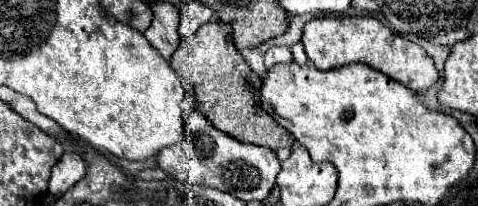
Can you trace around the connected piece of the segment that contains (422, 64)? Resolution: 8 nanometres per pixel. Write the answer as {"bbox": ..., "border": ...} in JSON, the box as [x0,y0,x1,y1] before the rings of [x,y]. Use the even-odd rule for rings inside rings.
{"bbox":[303,17,439,93],"border":[[[321,17],[313,19],[305,25],[303,37],[307,57],[313,61],[317,69],[335,69],[351,63],[365,63],[387,77],[411,87],[415,93],[429,89],[437,83],[439,75],[433,65],[433,59],[419,47],[417,43],[393,33],[387,25],[383,25],[375,17]]]}

